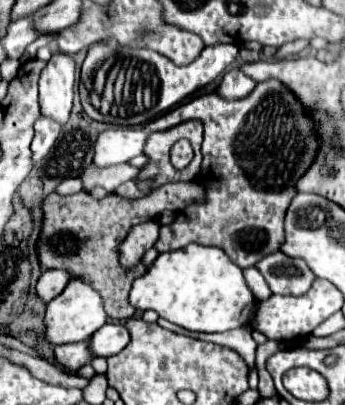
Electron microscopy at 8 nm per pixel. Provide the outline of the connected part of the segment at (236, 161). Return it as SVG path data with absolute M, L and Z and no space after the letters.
M278 80L260 82L246 98L234 102L222 100L214 92L194 98L156 120L150 120L144 128L146 132L156 132L156 130L178 126L184 120L200 120L206 130L202 142L204 160L198 174L198 182L204 186L206 194L204 194L204 202L190 204L186 210L174 214L176 218L172 224L160 226L160 236L154 248L158 252L168 252L196 242L204 246L222 248L228 254L228 258L236 262L240 268L254 266L266 254L276 252L284 242L284 214L286 208L290 206L290 198L296 194L294 184L310 168L318 150L314 122L310 120L310 116L306 116L304 106L294 98L294 94Z

